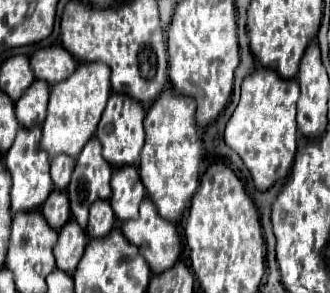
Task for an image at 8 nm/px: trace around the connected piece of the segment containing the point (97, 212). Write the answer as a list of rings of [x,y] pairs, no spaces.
[[[96,200],[92,206],[90,206],[90,216],[88,216],[88,226],[86,226],[86,232],[90,238],[102,238],[106,236],[116,224],[116,218],[114,218],[114,212],[110,208],[110,202],[108,200]]]

